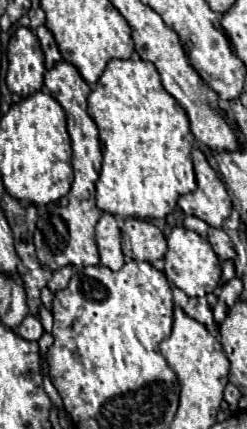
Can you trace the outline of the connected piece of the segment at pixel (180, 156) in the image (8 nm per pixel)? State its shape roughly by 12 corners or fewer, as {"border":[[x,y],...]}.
{"border":[[153,62],[89,94],[97,206],[165,218],[197,188],[187,112]]}

